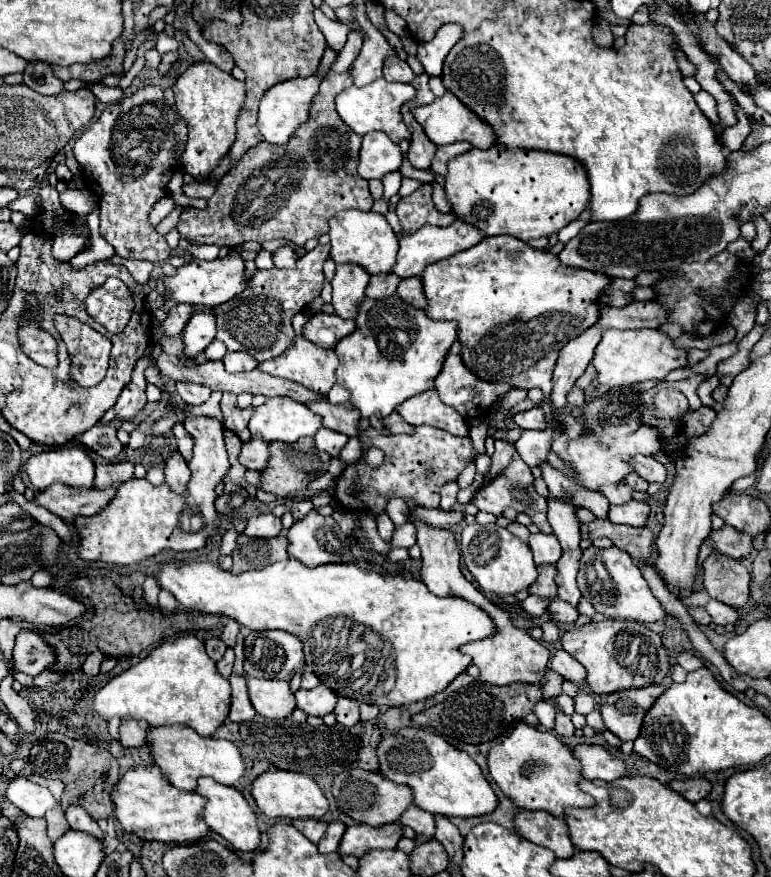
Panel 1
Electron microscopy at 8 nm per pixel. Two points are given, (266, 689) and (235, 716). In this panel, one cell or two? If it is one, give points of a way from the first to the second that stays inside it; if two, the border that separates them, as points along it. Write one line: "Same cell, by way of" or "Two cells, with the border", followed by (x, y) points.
Two cells, with the border (246, 675), (248, 694), (252, 706), (254, 706), (254, 710), (256, 710), (257, 712), (257, 715)

